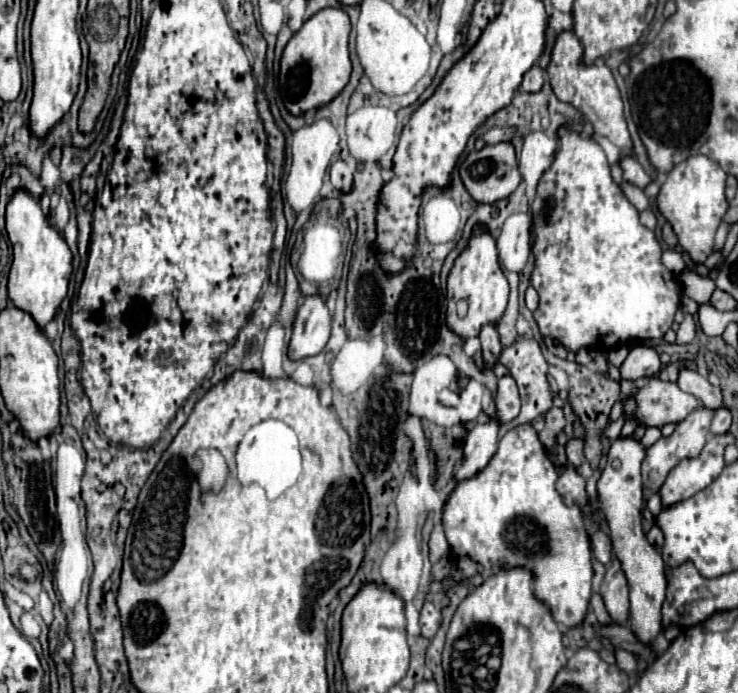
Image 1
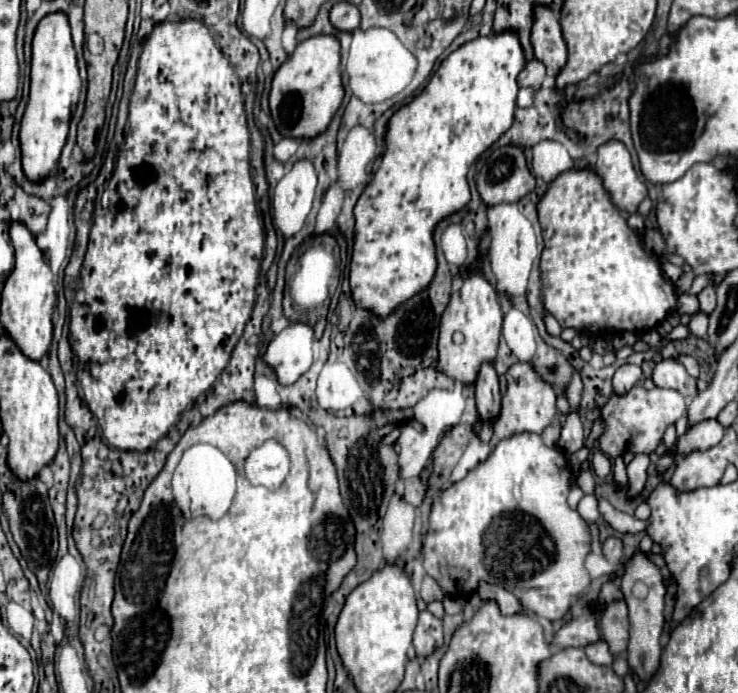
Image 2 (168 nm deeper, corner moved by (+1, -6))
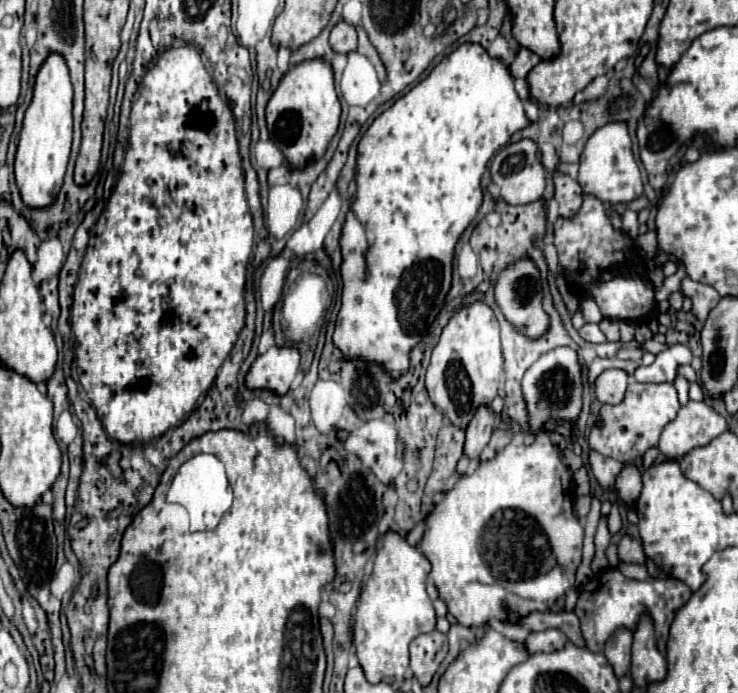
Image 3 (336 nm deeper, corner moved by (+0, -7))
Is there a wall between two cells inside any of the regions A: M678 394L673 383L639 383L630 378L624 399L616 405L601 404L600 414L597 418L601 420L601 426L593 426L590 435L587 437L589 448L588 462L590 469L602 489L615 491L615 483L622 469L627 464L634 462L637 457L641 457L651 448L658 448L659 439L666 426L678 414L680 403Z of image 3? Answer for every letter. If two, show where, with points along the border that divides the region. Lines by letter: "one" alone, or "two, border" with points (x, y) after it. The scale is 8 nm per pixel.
A: two, border (591, 450), (593, 449), (605, 456), (610, 456), (627, 463)

